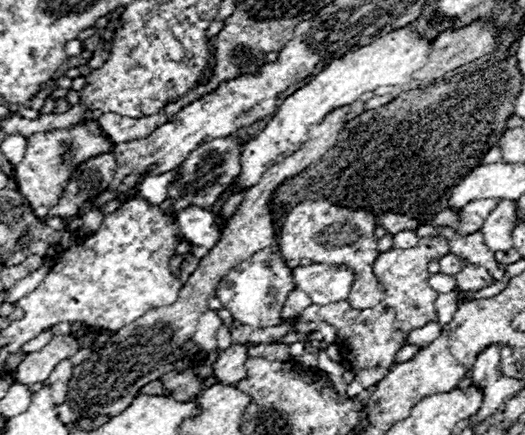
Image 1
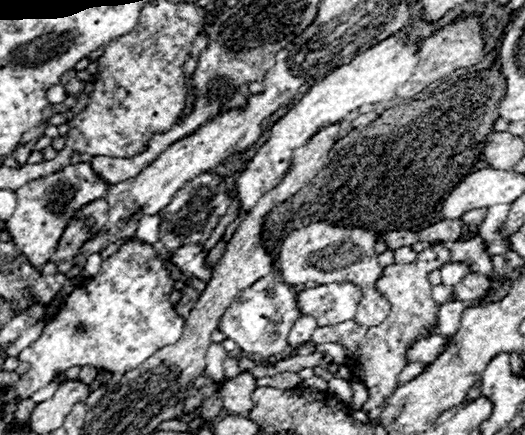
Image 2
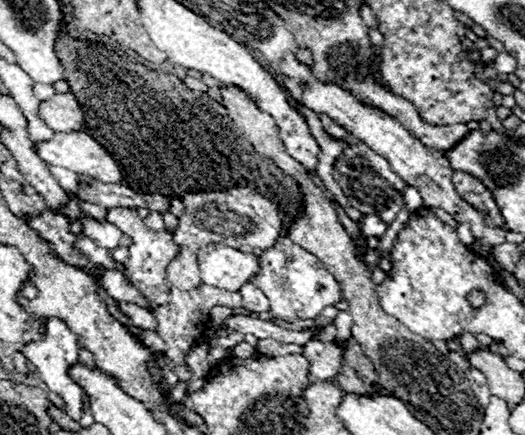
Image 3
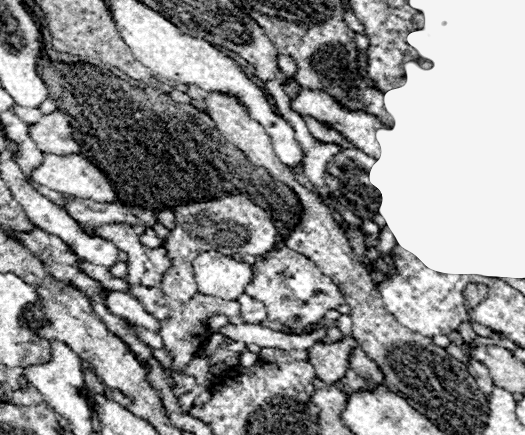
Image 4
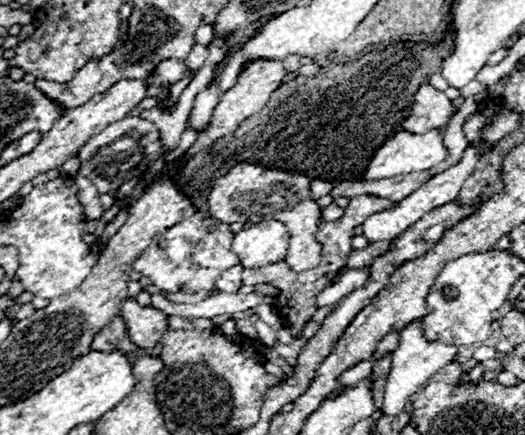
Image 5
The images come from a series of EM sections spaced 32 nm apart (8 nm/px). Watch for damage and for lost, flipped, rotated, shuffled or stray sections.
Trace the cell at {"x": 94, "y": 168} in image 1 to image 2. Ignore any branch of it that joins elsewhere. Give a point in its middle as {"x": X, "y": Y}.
{"x": 88, "y": 219}

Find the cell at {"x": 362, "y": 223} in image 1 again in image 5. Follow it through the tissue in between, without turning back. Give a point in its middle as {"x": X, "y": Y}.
{"x": 249, "y": 194}

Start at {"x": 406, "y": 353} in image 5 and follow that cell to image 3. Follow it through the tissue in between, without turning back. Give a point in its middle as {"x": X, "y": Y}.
{"x": 52, "y": 358}

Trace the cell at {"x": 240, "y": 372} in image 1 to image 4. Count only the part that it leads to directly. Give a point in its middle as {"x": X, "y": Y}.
{"x": 331, "y": 362}

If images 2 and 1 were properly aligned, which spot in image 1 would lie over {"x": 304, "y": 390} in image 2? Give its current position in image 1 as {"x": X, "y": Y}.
{"x": 293, "y": 365}

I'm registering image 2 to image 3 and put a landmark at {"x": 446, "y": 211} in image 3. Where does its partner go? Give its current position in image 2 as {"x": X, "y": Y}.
{"x": 113, "y": 242}

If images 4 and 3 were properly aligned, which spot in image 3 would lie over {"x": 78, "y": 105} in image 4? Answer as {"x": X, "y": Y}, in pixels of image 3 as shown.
{"x": 92, "y": 86}

